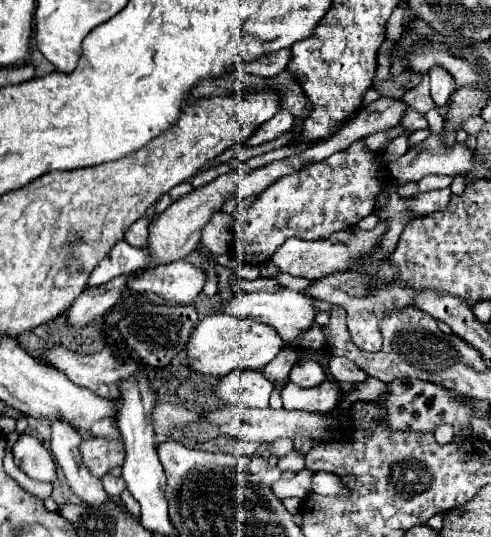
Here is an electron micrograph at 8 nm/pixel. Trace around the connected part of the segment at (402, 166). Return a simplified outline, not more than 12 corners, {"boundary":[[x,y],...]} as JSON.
{"boundary":[[430,134],[410,146],[390,174],[420,182],[428,174],[466,174],[474,152],[442,146]]}

